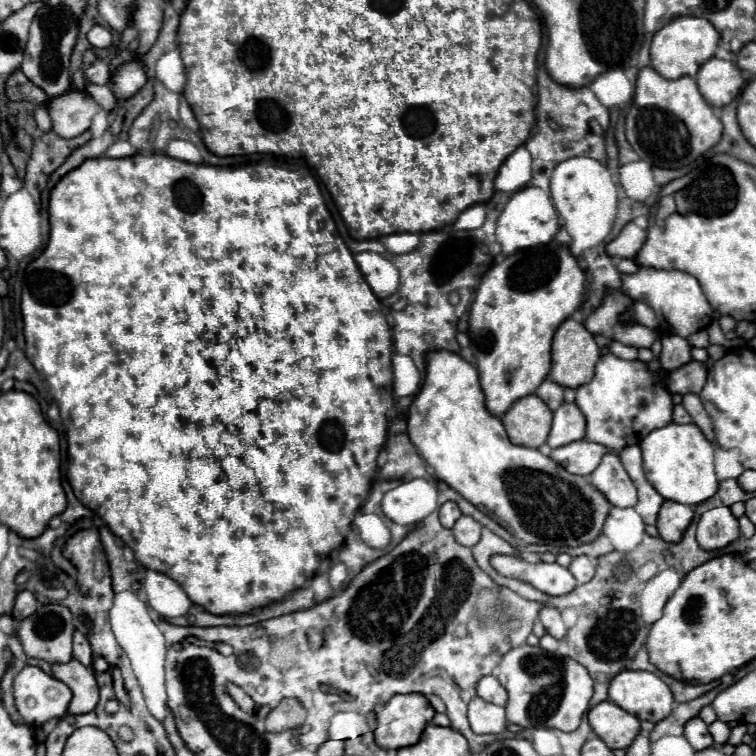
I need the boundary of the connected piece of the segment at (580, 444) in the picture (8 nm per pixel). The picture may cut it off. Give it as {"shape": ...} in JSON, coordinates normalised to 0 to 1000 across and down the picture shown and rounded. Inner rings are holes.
{"shape":[[[762,582],[757,587],[733,593],[728,606],[735,608],[741,616],[746,616],[757,627],[780,630],[791,619],[791,614],[802,598],[804,595],[796,587],[786,587],[778,582]]]}

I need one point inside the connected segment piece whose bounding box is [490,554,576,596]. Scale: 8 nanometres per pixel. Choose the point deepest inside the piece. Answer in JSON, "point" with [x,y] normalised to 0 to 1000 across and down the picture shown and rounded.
{"point":[729,765]}

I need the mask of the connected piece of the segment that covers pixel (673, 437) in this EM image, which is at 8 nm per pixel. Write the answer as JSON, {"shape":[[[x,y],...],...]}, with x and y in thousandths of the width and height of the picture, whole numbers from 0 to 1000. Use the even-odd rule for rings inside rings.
{"shape":[[[884,561],[862,569],[849,585],[849,606],[857,638],[878,659],[899,667],[921,669],[950,648],[950,632],[944,627],[944,590],[931,579],[921,561]]]}

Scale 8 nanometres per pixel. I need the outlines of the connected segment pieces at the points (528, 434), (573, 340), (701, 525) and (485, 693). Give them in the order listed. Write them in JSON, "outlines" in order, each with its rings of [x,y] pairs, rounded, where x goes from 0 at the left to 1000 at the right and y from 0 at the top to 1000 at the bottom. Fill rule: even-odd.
{"outlines":[[[[701,521],[683,529],[683,534],[677,534],[677,540],[664,548],[661,556],[677,587],[712,593],[725,579],[730,545],[709,521]]],[[[751,421],[733,442],[730,452],[730,489],[728,503],[746,513],[765,513],[778,508],[786,497],[786,484],[794,471],[794,460],[786,452],[786,444]]],[[[944,672],[929,680],[923,688],[921,712],[931,728],[955,728],[979,709],[976,688],[968,683],[966,672]]],[[[640,894],[635,902],[632,902],[632,921],[643,929],[651,929],[656,934],[664,934],[672,931],[672,915],[669,910],[653,897],[653,894]]]]}

